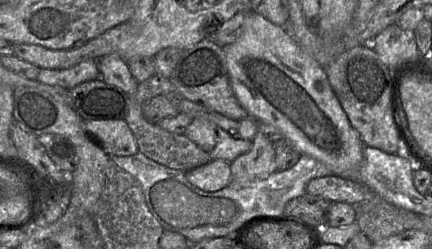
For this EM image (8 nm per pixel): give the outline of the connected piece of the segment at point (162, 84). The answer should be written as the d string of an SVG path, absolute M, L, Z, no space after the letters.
M157 73L147 80L138 83L137 90L134 94L128 94L130 96L129 109L124 120L135 137L138 151L161 165L184 172L208 163L211 160L210 155L184 134L179 135L168 132L158 124L152 124L144 118L142 114L143 104L161 94L175 94L175 92L170 79Z

